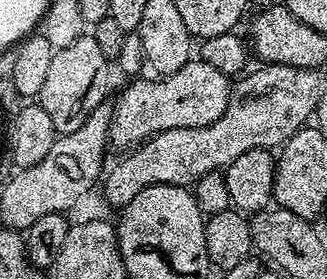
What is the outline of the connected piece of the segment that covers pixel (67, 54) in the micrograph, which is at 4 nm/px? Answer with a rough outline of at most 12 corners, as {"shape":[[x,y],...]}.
{"shape":[[94,35],[55,51],[37,104],[56,134],[108,100]]}

